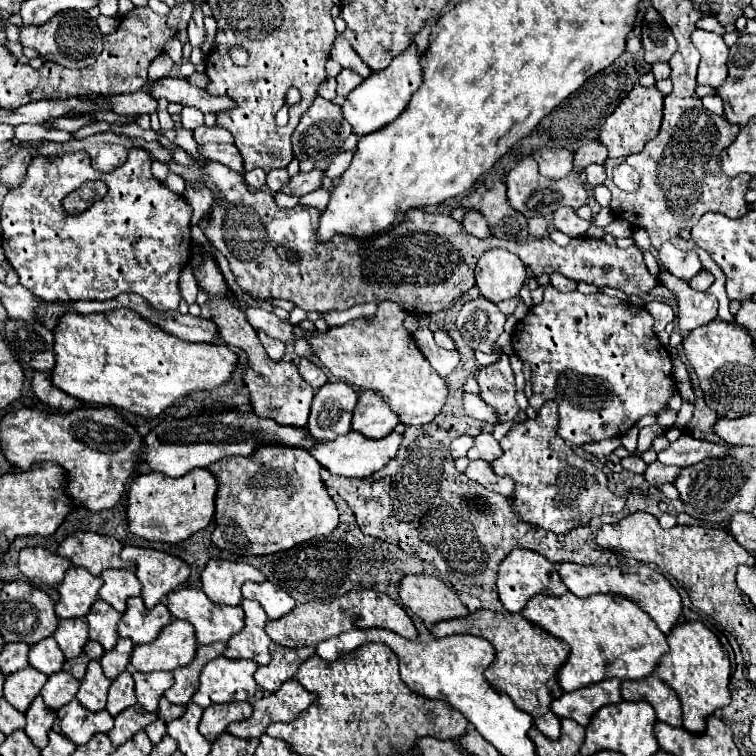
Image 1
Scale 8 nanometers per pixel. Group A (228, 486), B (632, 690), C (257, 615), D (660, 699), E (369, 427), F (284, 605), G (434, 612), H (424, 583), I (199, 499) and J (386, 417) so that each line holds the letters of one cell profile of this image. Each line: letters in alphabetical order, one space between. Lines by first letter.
A
B D
C
E J
F
G H
I

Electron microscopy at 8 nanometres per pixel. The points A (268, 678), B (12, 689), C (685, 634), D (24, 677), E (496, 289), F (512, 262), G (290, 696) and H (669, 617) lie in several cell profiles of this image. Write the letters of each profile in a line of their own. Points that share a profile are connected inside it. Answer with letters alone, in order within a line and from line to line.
A
B D
C
E F
G
H

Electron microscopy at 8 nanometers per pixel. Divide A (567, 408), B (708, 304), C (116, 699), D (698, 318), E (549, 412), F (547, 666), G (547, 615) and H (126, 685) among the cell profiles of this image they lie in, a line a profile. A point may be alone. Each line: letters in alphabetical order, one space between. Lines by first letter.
A
B D
C H
E
F
G

